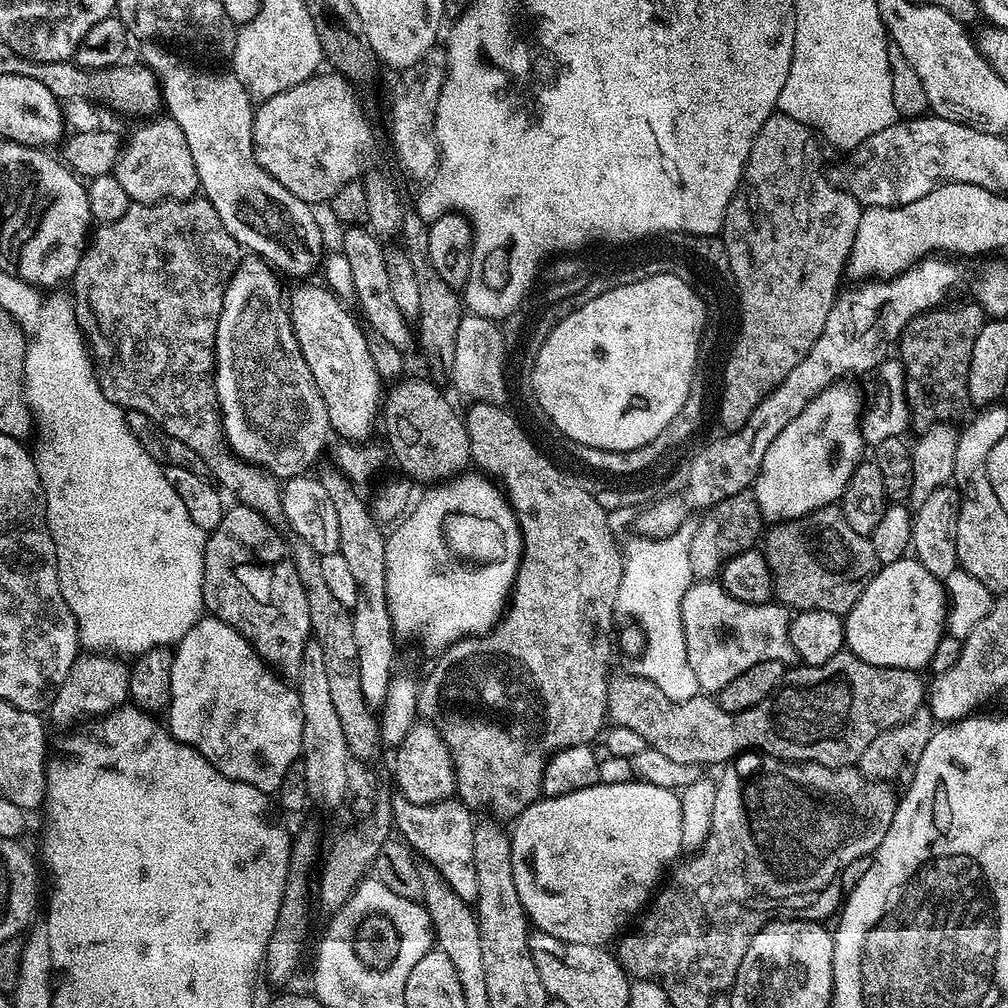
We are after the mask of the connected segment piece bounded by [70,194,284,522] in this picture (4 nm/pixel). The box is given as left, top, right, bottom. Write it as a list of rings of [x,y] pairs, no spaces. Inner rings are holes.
[[[203,195],[191,196],[189,200],[159,200],[153,204],[138,204],[132,202],[124,214],[116,221],[101,223],[96,232],[91,233],[87,241],[84,253],[80,255],[80,261],[76,272],[72,275],[70,287],[71,295],[76,305],[76,319],[80,321],[80,330],[84,334],[87,347],[94,361],[96,375],[100,381],[100,389],[119,408],[128,412],[141,412],[146,414],[166,434],[178,438],[178,442],[186,442],[190,450],[194,450],[197,461],[209,468],[207,471],[214,477],[215,483],[221,489],[230,491],[236,495],[235,499],[241,504],[248,504],[251,508],[257,508],[273,522],[284,520],[282,510],[282,498],[280,497],[281,481],[272,473],[260,468],[257,464],[250,464],[240,459],[226,447],[224,429],[220,423],[220,406],[216,403],[216,378],[214,369],[216,366],[216,331],[220,325],[220,315],[224,309],[224,292],[228,289],[228,283],[234,279],[236,268],[242,259],[242,249],[234,238],[230,238],[230,230],[222,226],[222,218],[218,218],[218,210]]]

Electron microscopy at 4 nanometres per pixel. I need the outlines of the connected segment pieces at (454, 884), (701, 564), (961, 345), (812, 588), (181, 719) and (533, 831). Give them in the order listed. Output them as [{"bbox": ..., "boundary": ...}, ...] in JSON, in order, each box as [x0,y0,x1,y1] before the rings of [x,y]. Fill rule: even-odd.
[{"bbox":[392,796,478,902],"boundary":[[[392,796],[393,825],[405,844],[421,861],[427,862],[458,894],[458,898],[475,902],[478,898],[478,874],[474,874],[473,809],[459,798],[440,800],[437,804],[415,804],[405,796]]]},{"bbox":[688,490,762,580],"boundary":[[[752,490],[739,492],[712,505],[701,516],[704,517],[701,518],[700,525],[697,523],[692,529],[690,550],[688,551],[690,570],[696,580],[711,580],[719,577],[727,560],[742,554],[761,539],[760,523],[762,523],[762,517],[755,491]]]},{"bbox":[898,302,986,426],"boundary":[[[969,302],[961,308],[941,306],[915,316],[904,327],[898,341],[899,363],[904,369],[904,382],[908,393],[908,407],[913,421],[929,426],[952,424],[970,408],[970,354],[974,338],[982,330],[986,313],[979,304]]]},{"bbox":[762,506,881,614],"boundary":[[[829,506],[827,508],[819,508],[805,516],[799,516],[793,520],[782,520],[771,525],[772,529],[767,529],[766,535],[762,540],[762,551],[764,557],[768,559],[768,568],[772,571],[772,586],[774,589],[774,596],[779,603],[787,606],[792,610],[799,610],[805,612],[806,610],[830,610],[831,612],[838,612],[846,614],[854,606],[854,602],[858,602],[858,598],[862,594],[862,590],[866,590],[866,586],[877,574],[881,567],[878,554],[874,554],[874,546],[869,537],[858,534],[858,530],[850,530],[850,526],[846,522],[844,513],[840,511],[839,507]]]},{"bbox":[166,615,302,793],"boundary":[[[205,615],[175,645],[166,727],[175,740],[198,750],[222,774],[263,792],[275,793],[282,774],[286,774],[295,760],[301,759],[302,702],[299,691],[288,684],[291,683],[277,675],[234,626],[214,615]]]},{"bbox":[510,778,685,945],"boundary":[[[637,778],[626,782],[618,782],[617,784],[601,784],[597,782],[566,794],[537,798],[520,811],[513,824],[516,825],[510,828],[510,835],[512,838],[514,886],[518,890],[518,898],[522,902],[524,912],[528,915],[531,927],[550,934],[554,938],[562,938],[562,942],[570,942],[571,944],[611,945],[611,940],[614,939],[613,941],[615,941],[625,931],[623,928],[627,926],[628,919],[636,911],[639,913],[649,903],[650,897],[657,891],[662,877],[669,871],[673,861],[677,859],[675,856],[679,854],[680,848],[683,849],[685,847],[685,842],[682,838],[682,806],[680,805],[679,795],[673,789],[647,784],[645,780]]]}]

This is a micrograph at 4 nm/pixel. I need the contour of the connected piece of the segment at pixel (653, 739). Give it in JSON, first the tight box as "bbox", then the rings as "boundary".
{"bbox":[607,650,926,768],"boundary":[[[847,650],[830,658],[823,668],[796,666],[785,671],[780,685],[765,700],[741,712],[726,710],[708,694],[671,700],[643,674],[635,675],[615,677],[609,683],[607,719],[637,731],[658,754],[701,766],[724,764],[739,752],[761,748],[765,757],[781,762],[850,768],[859,765],[866,746],[878,734],[905,724],[926,704],[926,684],[920,681],[919,671],[870,666]]]}

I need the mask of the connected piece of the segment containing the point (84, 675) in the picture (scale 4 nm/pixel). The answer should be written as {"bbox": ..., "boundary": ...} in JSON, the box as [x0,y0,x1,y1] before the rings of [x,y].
{"bbox":[50,654,129,728],"boundary":[[[112,654],[77,655],[70,674],[66,674],[66,682],[62,682],[52,703],[50,715],[53,722],[60,728],[68,728],[79,720],[91,721],[93,718],[103,718],[109,712],[115,712],[118,706],[129,699],[129,671],[129,665]]]}

